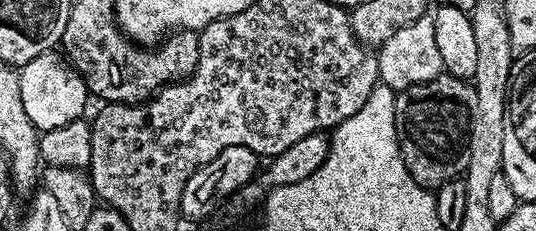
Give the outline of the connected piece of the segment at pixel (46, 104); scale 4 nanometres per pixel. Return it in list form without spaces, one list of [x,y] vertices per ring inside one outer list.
[[[58,51],[37,54],[33,62],[18,69],[18,74],[25,114],[29,114],[29,122],[33,122],[40,133],[57,130],[57,126],[65,126],[65,122],[73,122],[84,115],[83,111],[87,108],[87,100],[89,101],[87,83]]]

